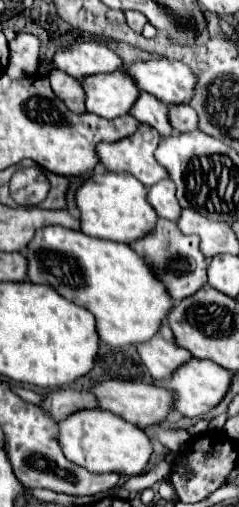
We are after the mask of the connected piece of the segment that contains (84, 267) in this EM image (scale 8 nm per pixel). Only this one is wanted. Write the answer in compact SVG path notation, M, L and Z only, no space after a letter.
M45 226L35 232L23 256L29 264L27 278L31 282L47 284L63 298L93 312L97 334L105 344L123 346L149 340L173 306L163 284L129 244L91 238L81 230L63 226Z

